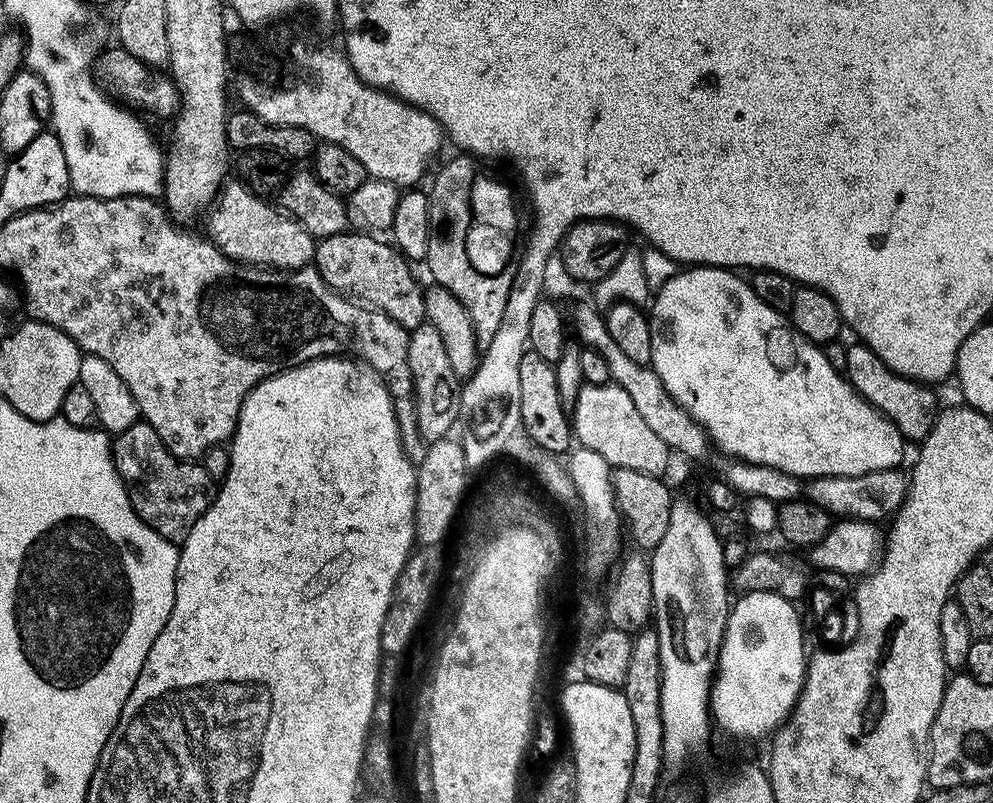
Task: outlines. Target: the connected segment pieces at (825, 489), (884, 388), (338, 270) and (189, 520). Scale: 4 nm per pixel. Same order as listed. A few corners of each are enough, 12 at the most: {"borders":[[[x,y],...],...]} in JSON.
{"borders":[[[899,467],[807,481],[836,518],[887,521],[908,493]],[[849,343],[842,372],[905,441],[923,442],[938,415],[933,389]],[[321,239],[329,288],[403,328],[426,320],[425,289],[388,240]],[[154,426],[110,440],[132,509],[182,542],[212,504],[203,463],[179,460]]]}

